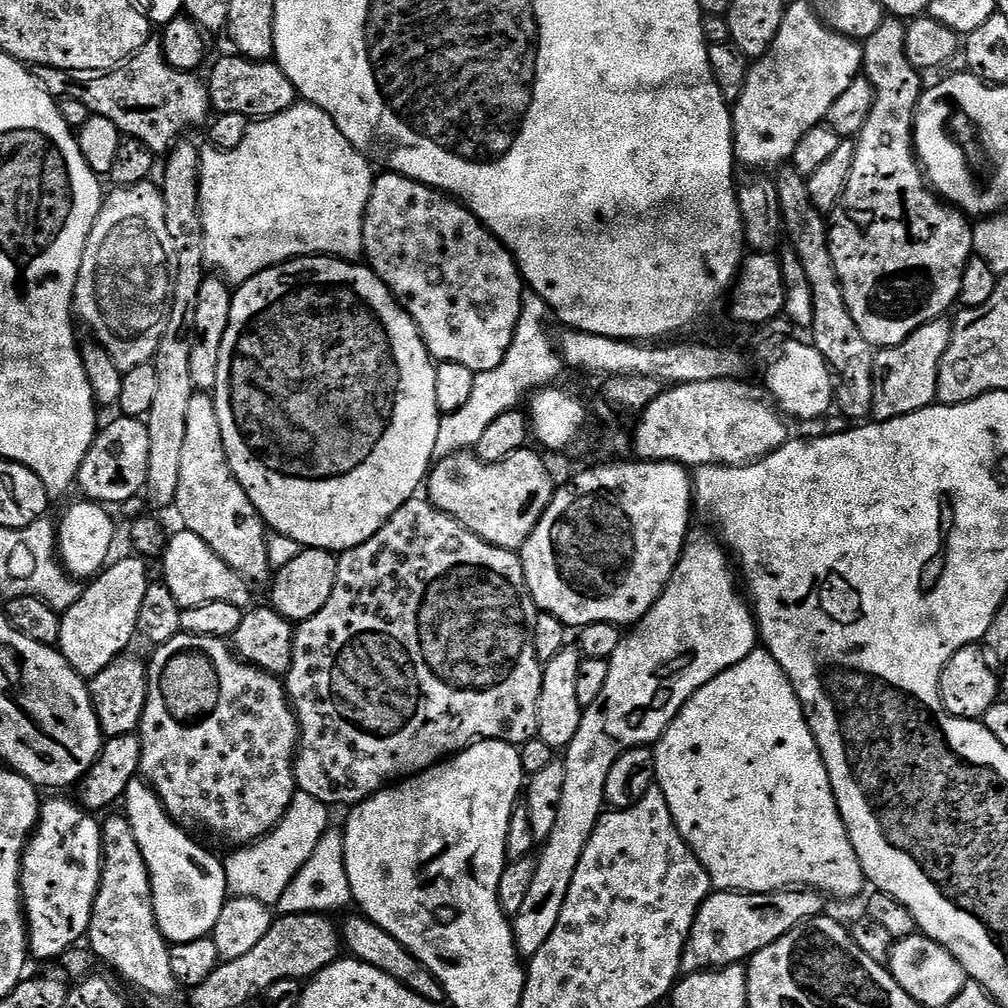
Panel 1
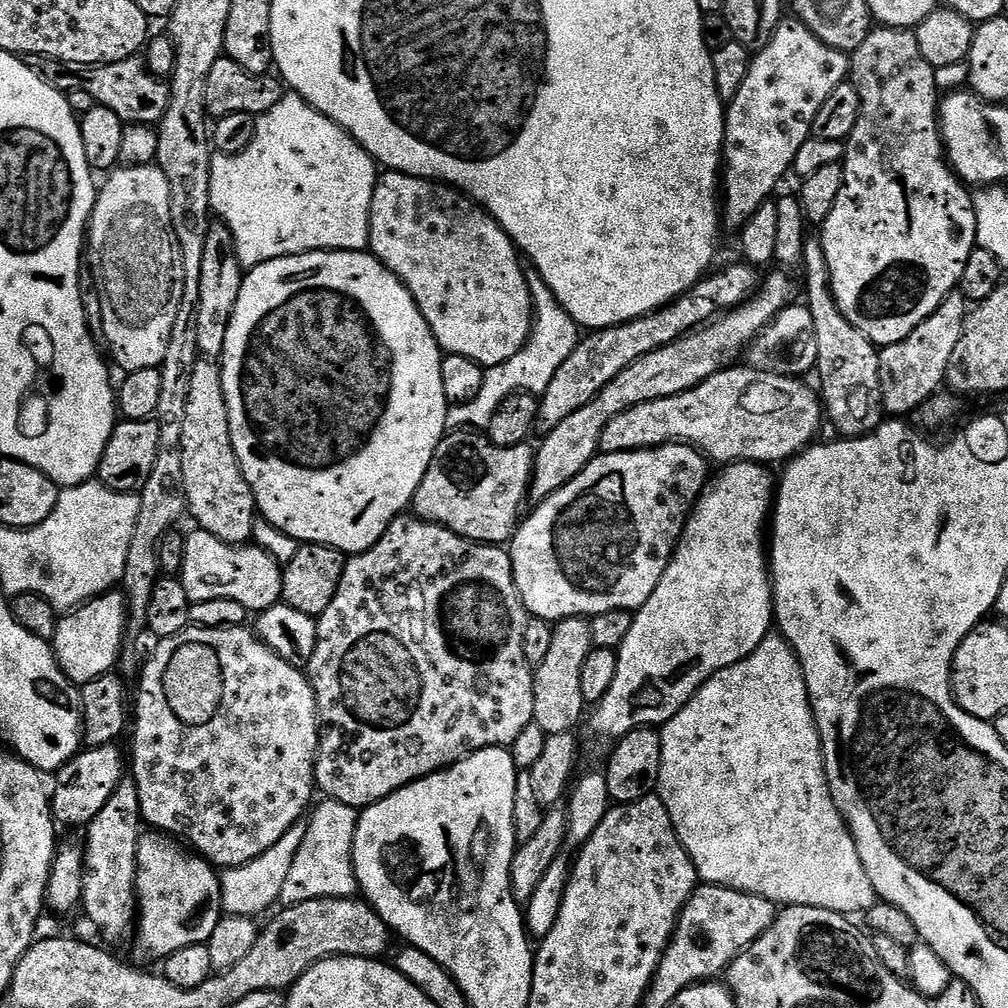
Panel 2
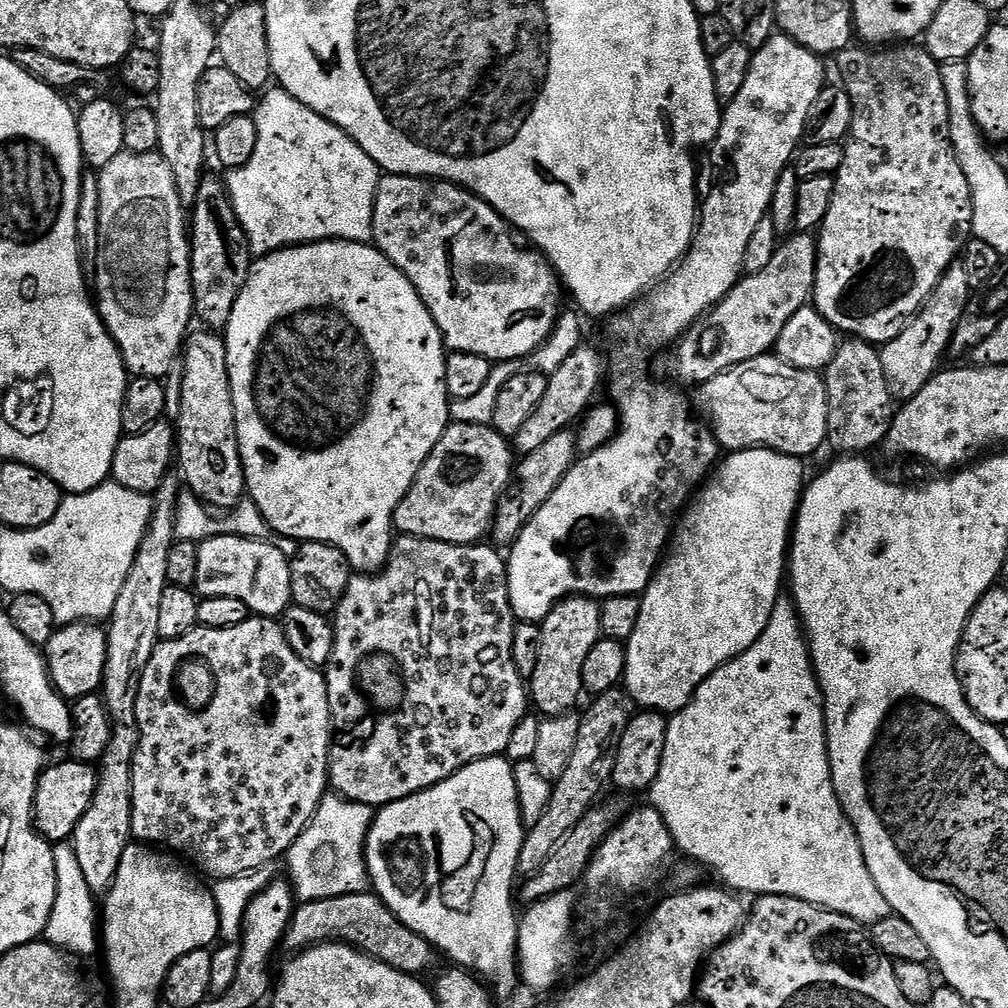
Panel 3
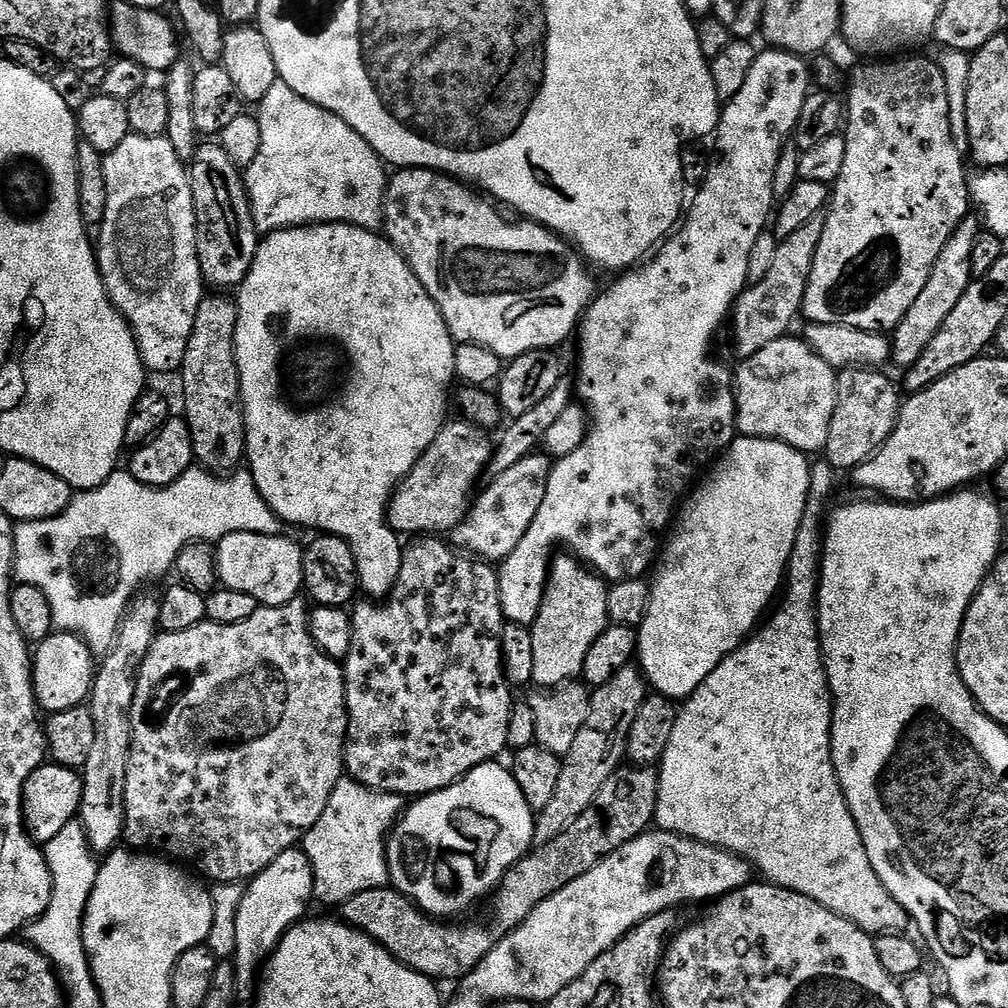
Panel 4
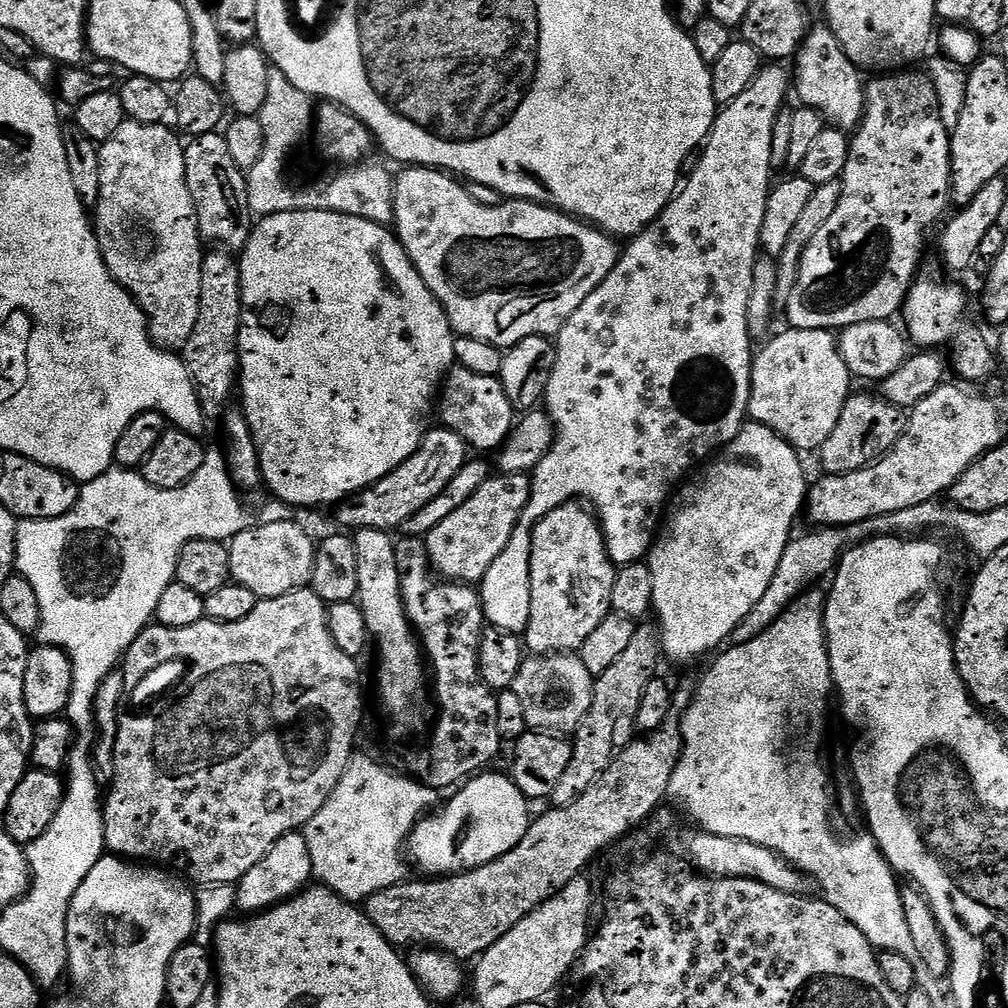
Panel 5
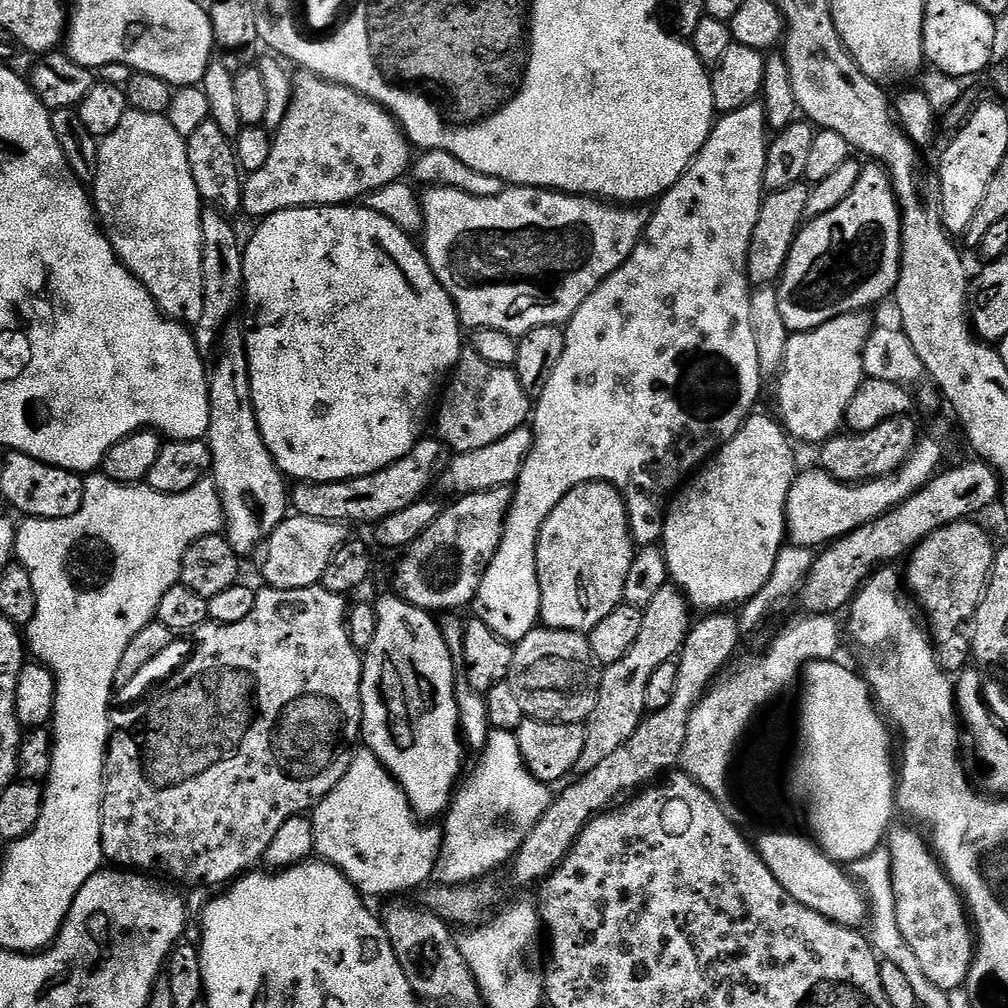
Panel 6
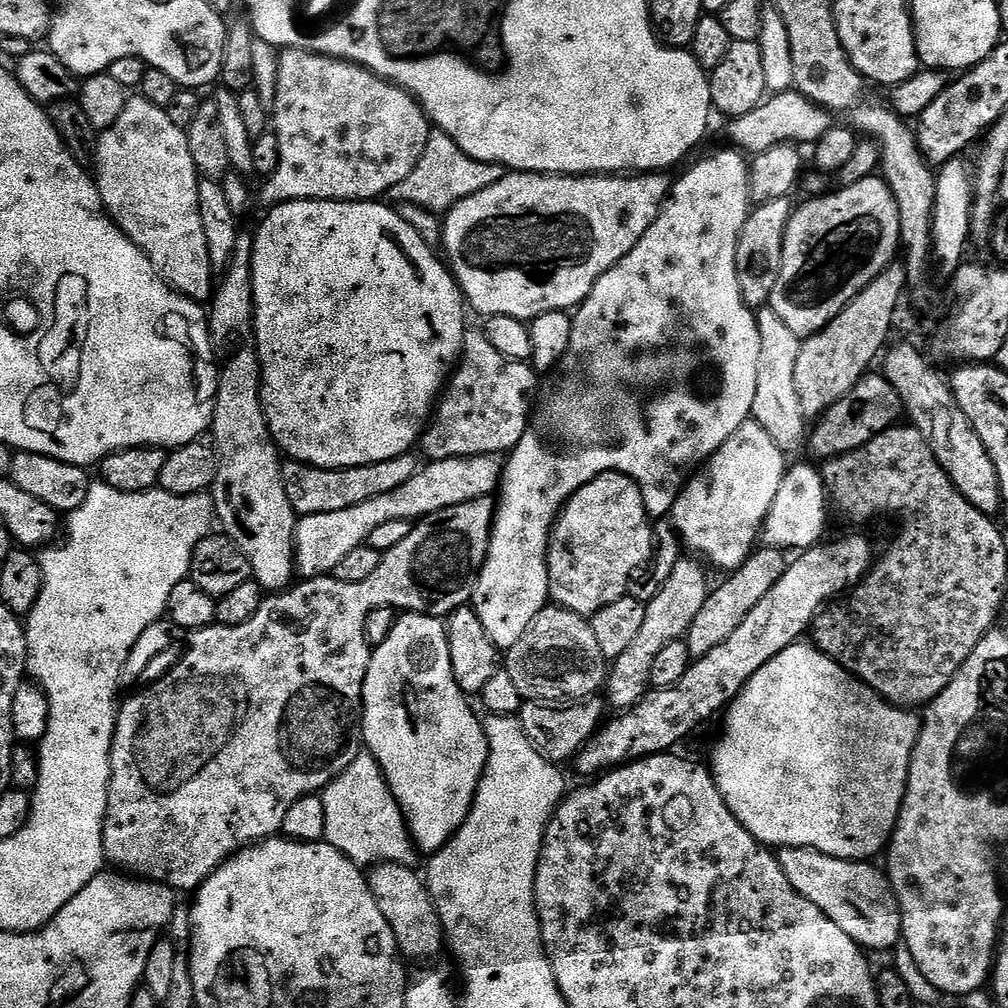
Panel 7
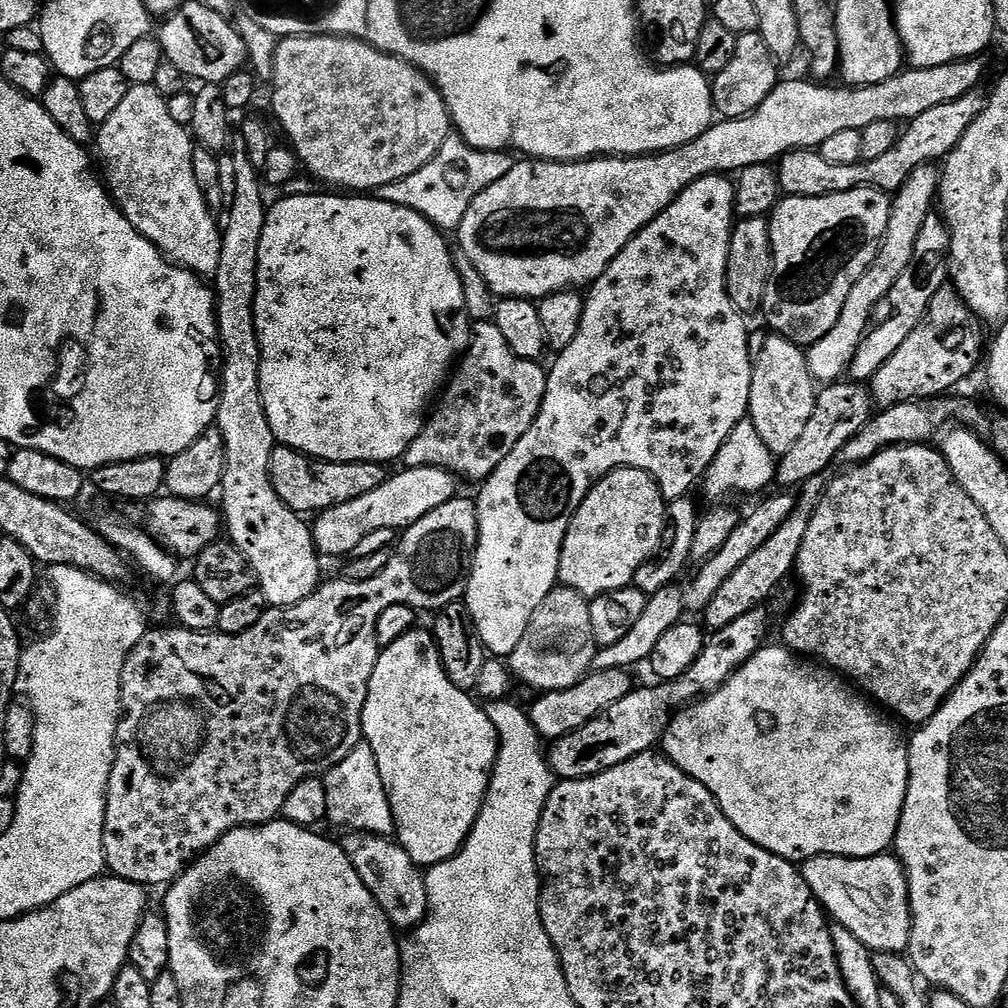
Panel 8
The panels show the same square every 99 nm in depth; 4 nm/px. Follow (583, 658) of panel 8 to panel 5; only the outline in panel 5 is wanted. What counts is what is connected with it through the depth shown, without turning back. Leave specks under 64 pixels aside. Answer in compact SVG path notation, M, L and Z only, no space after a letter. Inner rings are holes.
M553 652L525 658L510 690L518 694L518 699L522 701L522 711L526 714L529 729L547 730L553 734L572 734L590 710L595 685L594 677L580 661L579 655Z

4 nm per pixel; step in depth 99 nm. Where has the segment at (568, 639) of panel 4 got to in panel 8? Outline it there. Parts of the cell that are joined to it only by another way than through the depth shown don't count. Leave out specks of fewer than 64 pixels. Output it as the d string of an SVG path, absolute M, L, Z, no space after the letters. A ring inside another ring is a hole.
M616 468L598 481L586 494L572 516L562 542L559 583L573 588L585 598L601 596L610 590L627 588L636 579L636 572L656 555L666 531L666 501L656 479L637 468Z

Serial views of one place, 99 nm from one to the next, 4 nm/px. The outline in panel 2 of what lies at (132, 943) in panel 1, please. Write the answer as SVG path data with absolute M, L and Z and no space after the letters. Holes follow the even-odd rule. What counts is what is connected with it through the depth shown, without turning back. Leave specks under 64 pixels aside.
M125 778L110 794L110 802L102 806L98 818L86 826L88 837L82 840L84 850L84 889L80 895L82 912L100 931L99 939L105 945L120 944L133 939L138 924L138 897L136 895L136 867L138 846L142 835L142 817L135 780Z

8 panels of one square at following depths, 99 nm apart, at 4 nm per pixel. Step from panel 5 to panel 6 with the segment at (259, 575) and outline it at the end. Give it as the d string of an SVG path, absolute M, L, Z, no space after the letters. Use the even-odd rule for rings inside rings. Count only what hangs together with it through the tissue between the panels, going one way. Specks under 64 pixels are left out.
M289 515L276 527L268 543L263 545L263 583L282 590L317 587L324 579L326 566L330 566L330 558L334 558L334 554L349 539L350 532L345 525L322 522L318 518Z

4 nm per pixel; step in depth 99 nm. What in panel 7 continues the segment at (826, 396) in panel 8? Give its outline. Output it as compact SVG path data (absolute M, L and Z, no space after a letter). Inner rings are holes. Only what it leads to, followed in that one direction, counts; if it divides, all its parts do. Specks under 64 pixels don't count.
M865 374L858 381L851 392L847 392L834 406L830 406L823 416L815 421L816 429L811 429L810 435L806 440L806 448L809 448L820 462L831 460L833 456L841 456L847 452L858 450L866 446L878 434L882 434L887 428L895 428L901 423L905 415L904 403L890 386L890 382L883 374Z

